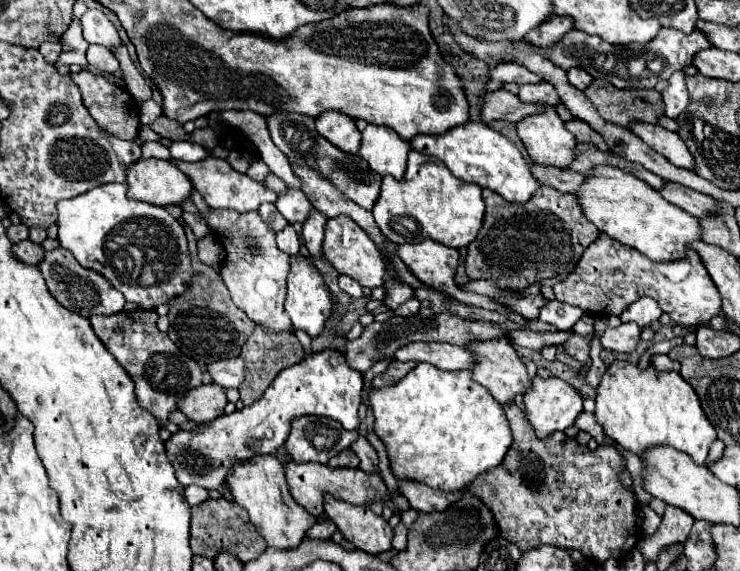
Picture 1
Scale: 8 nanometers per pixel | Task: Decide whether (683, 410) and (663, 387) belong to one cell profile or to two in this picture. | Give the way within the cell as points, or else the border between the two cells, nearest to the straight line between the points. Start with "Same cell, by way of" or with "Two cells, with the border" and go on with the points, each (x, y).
Same cell, by way of (663, 405)

